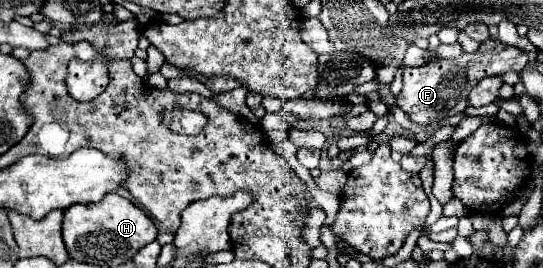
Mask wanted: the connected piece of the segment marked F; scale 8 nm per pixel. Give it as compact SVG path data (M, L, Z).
M487 40L473 54L461 54L457 58L435 58L423 66L403 68L403 90L397 96L397 106L417 124L425 126L439 122L447 116L461 114L469 108L469 92L485 76L505 74L509 70L521 72L527 64L527 54L515 46L505 46L497 40Z

